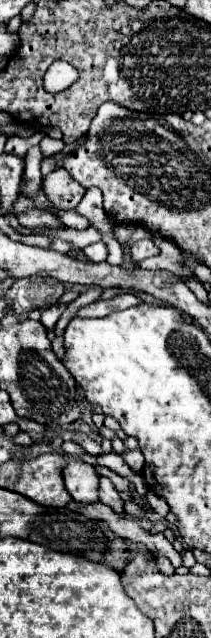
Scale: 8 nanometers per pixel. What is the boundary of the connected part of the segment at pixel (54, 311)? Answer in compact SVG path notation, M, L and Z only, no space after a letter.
M52 305L52 307L48 307L48 309L44 309L42 311L42 325L48 329L48 331L52 331L54 329L54 325L56 325L56 321L60 319L60 315L64 313L64 309L66 309L66 305Z

